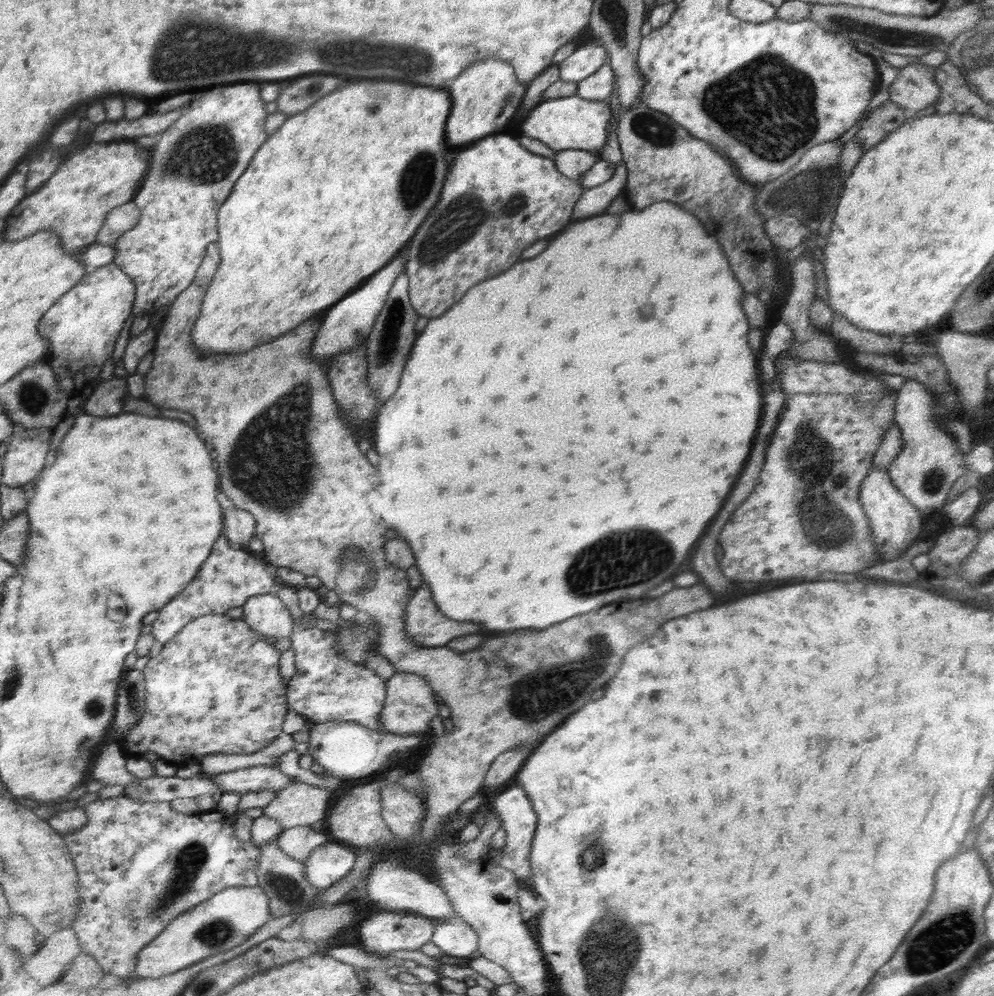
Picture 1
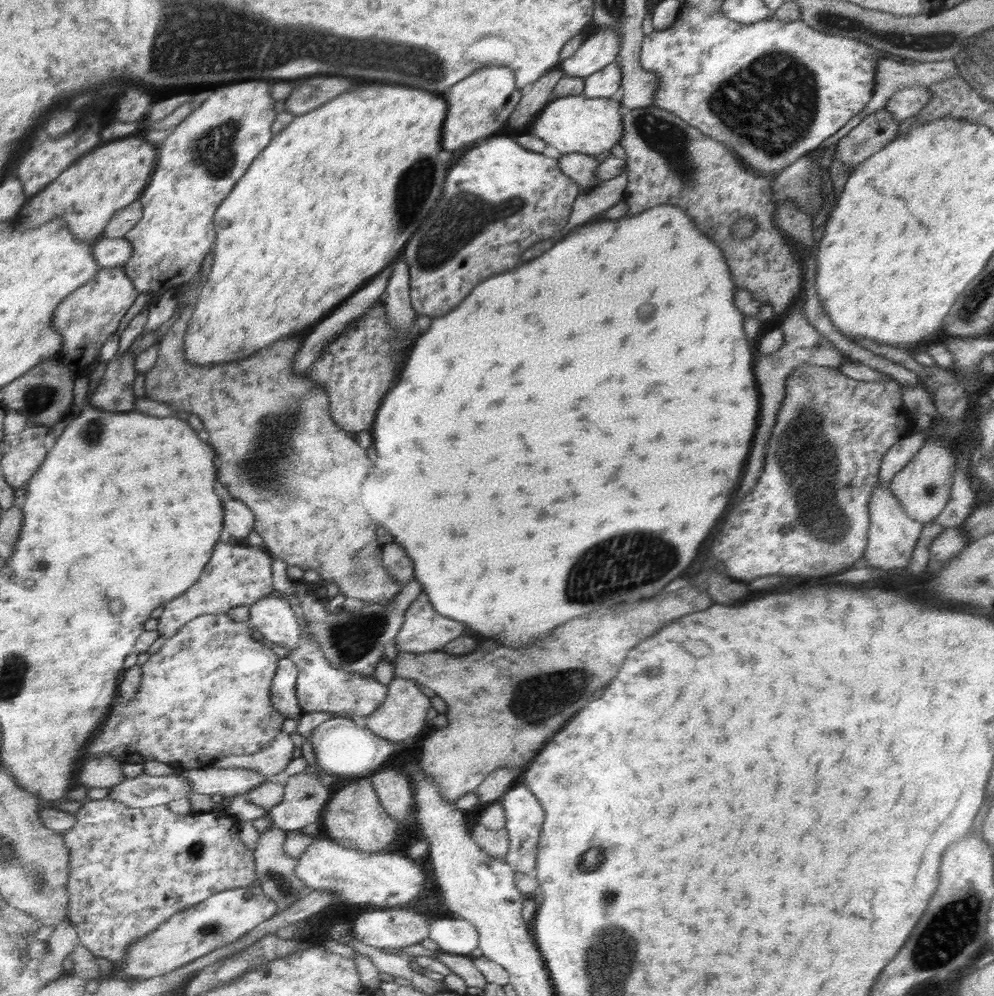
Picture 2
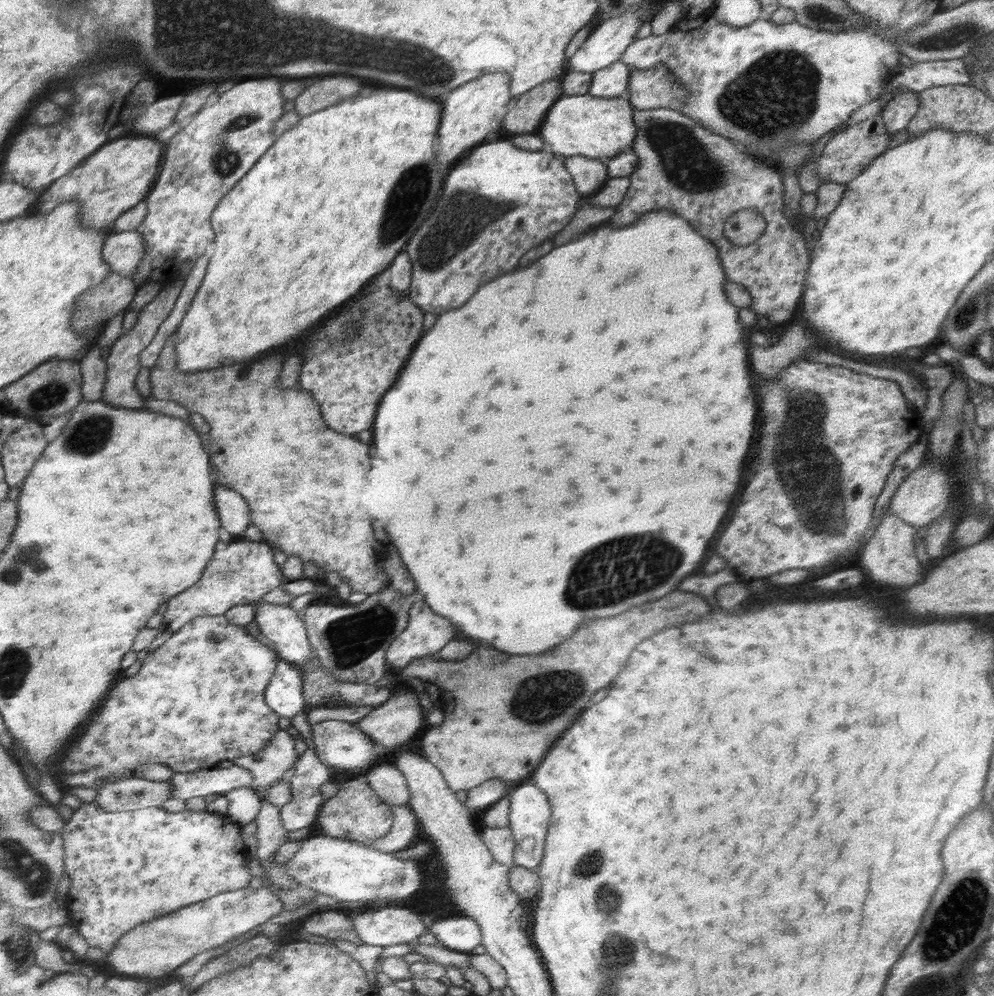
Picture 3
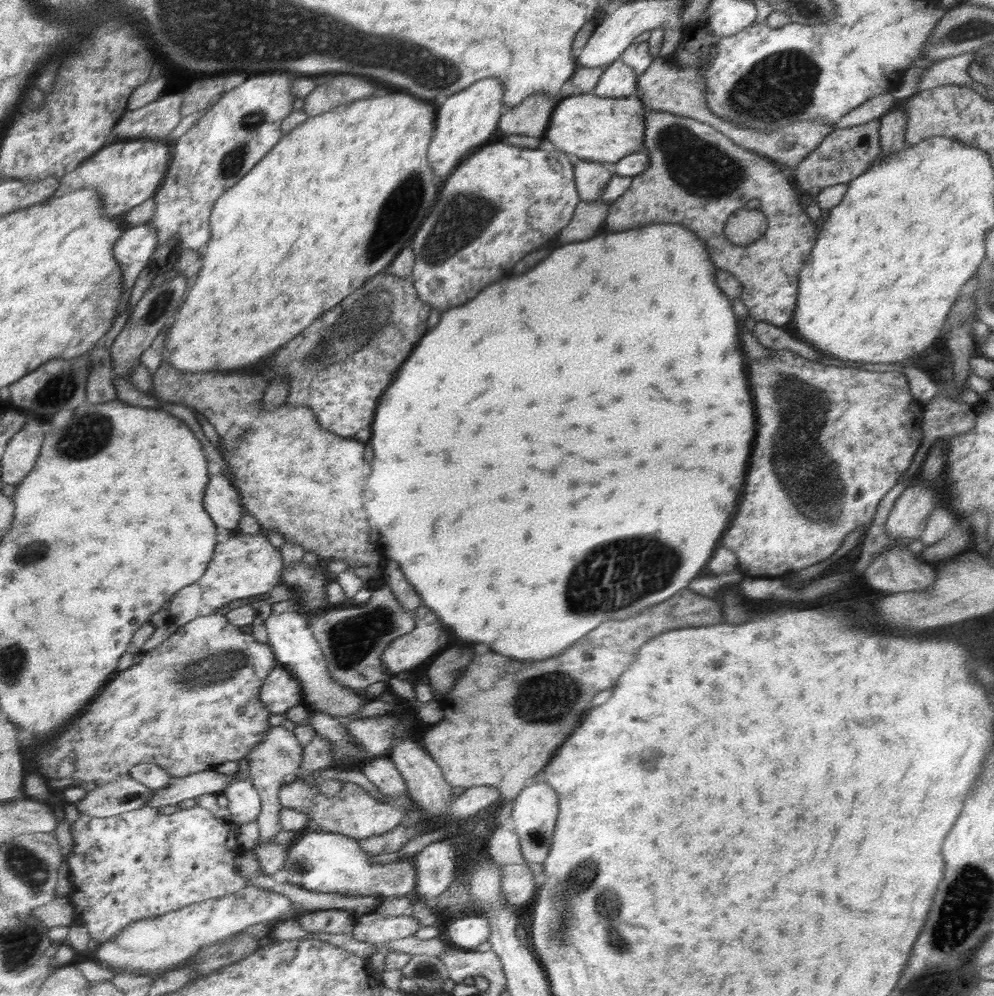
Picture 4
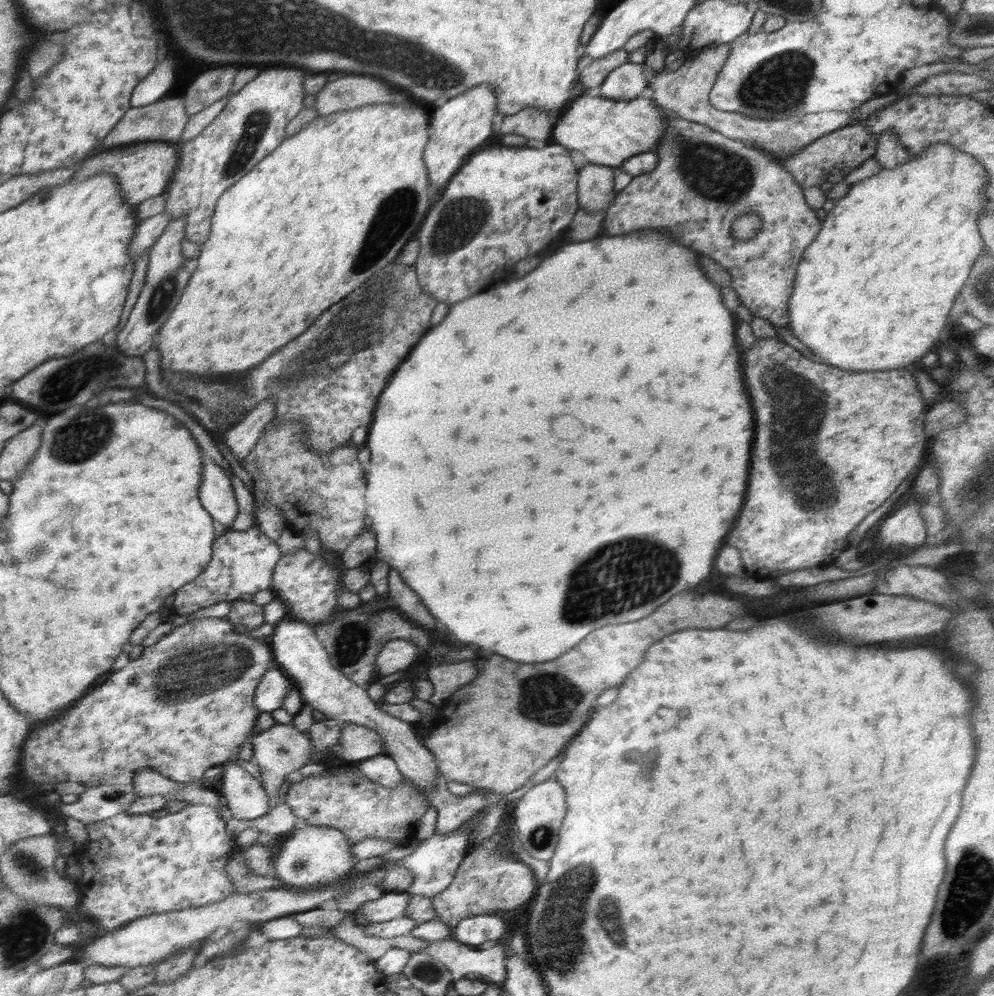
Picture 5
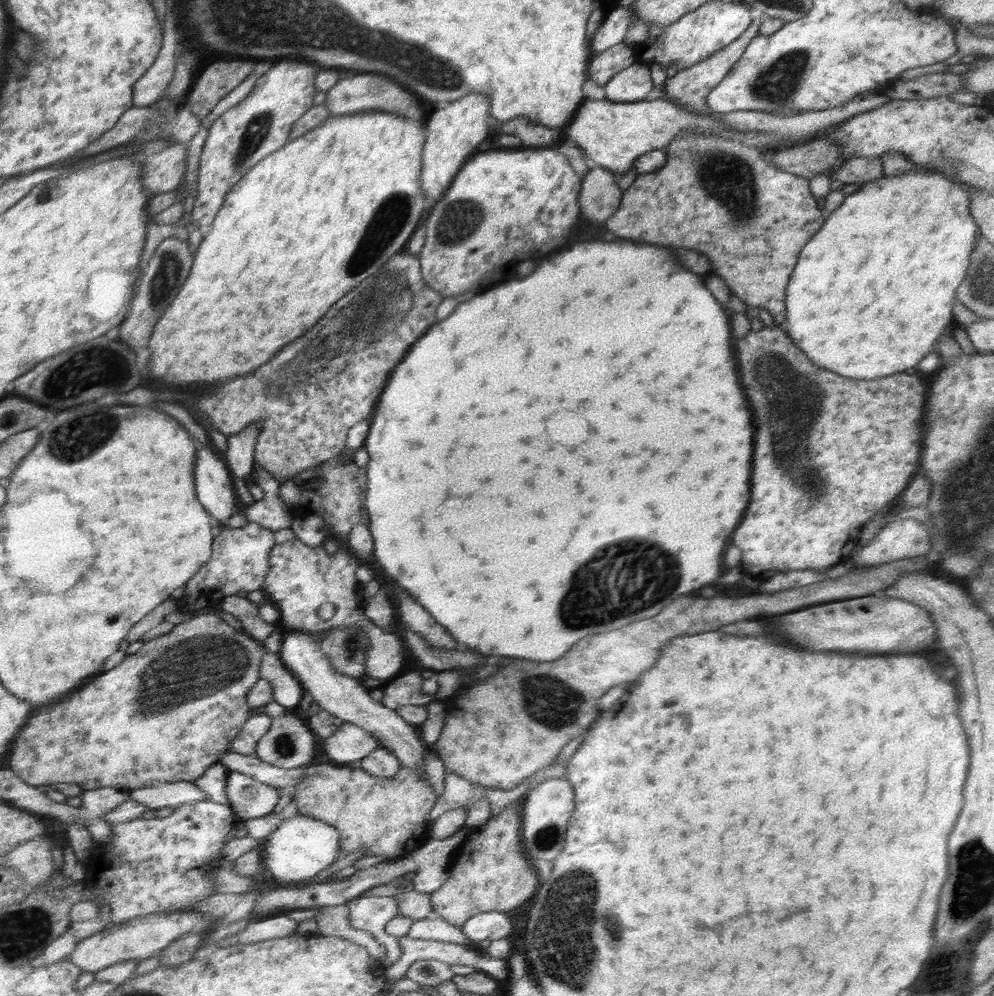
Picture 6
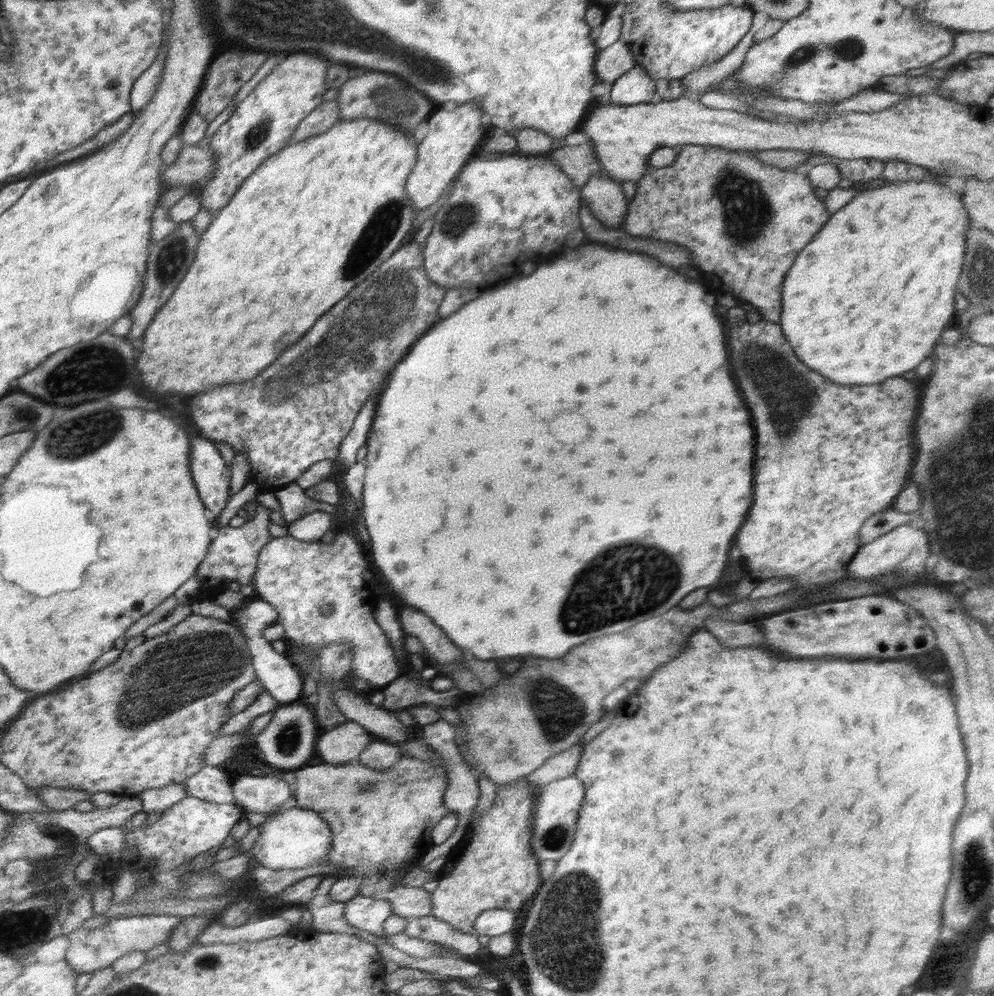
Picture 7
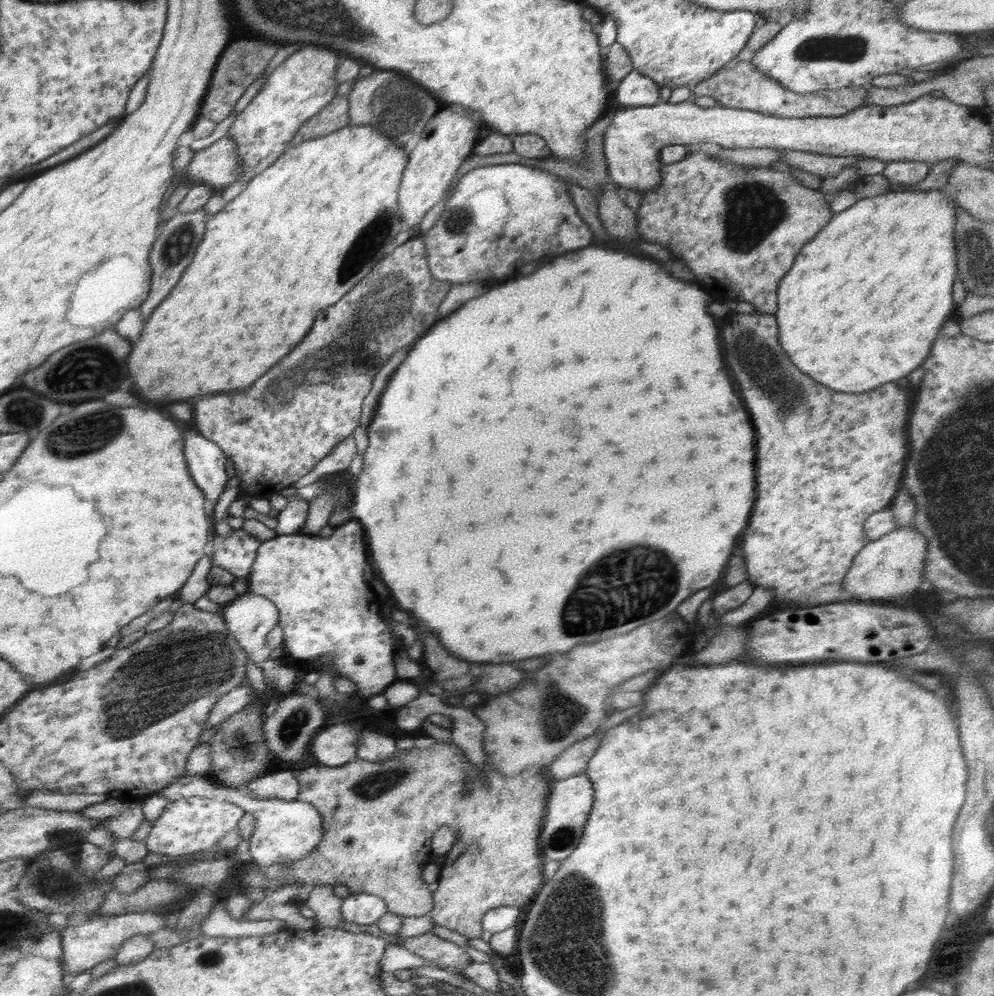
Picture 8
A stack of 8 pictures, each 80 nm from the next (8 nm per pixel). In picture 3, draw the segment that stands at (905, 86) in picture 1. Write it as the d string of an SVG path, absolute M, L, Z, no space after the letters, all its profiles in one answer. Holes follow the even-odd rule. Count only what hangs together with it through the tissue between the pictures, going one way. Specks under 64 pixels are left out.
M908 91L896 95L886 103L882 114L884 126L886 126L886 131L891 134L891 138L896 132L900 133L902 130L908 129L910 120L920 107L918 96L919 93L916 91Z

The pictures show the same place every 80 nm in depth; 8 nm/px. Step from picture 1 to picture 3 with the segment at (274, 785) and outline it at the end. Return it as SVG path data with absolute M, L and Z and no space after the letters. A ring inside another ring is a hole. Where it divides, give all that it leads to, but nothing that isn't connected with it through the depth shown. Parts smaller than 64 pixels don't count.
M229 766L202 769L191 773L173 773L169 778L171 782L171 799L187 800L194 796L208 796L208 794L226 795L227 792L251 786L253 776L249 770L240 766Z

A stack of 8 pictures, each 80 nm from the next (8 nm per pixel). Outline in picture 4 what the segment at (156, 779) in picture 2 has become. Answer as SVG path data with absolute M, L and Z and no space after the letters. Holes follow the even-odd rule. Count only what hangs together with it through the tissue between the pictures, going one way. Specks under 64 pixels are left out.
M128 776L119 781L98 785L96 789L88 791L84 799L74 804L79 814L106 818L147 806L154 792L141 781Z

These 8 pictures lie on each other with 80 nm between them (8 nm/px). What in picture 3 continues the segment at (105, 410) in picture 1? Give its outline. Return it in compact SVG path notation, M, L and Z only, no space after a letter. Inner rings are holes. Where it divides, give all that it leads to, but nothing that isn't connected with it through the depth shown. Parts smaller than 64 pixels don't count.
M176 278L168 285L164 285L161 291L144 307L138 311L138 323L128 331L122 334L121 337L114 343L106 360L106 383L104 383L101 401L106 404L111 404L116 408L132 408L143 409L146 399L134 388L134 376L141 369L138 362L138 354L150 344L150 340L154 338L158 326L166 320L166 316L172 312L174 302L180 294L180 290L184 286L184 280Z

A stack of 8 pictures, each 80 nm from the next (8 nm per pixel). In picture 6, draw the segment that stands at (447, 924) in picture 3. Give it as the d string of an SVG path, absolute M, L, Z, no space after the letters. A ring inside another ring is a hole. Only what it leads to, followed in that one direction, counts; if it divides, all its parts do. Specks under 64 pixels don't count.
M486 912L469 918L462 926L462 932L474 943L480 940L498 940L510 936L512 920L510 912Z

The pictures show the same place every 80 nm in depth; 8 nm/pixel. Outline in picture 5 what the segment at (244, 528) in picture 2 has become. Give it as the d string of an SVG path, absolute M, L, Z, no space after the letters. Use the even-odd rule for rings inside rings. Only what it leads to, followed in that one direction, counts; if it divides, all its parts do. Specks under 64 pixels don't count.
M211 459L205 464L204 474L204 494L200 494L200 498L204 498L204 506L208 506L208 514L212 514L212 518L230 527L238 514L230 477Z

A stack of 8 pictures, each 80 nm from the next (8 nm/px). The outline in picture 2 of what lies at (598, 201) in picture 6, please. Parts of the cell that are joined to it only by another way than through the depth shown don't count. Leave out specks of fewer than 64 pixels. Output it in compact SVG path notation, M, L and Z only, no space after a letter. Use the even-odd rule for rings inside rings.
M584 153L563 154L558 159L560 170L577 182L580 190L590 190L592 184L596 184L595 172L601 163L601 159Z

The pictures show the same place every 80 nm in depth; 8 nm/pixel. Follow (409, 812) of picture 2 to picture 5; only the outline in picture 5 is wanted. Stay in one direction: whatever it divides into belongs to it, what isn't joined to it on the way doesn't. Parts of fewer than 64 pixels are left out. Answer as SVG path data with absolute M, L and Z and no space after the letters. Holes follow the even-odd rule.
M384 752L357 763L356 768L366 778L382 786L392 787L403 781L402 773L397 769L396 763Z

